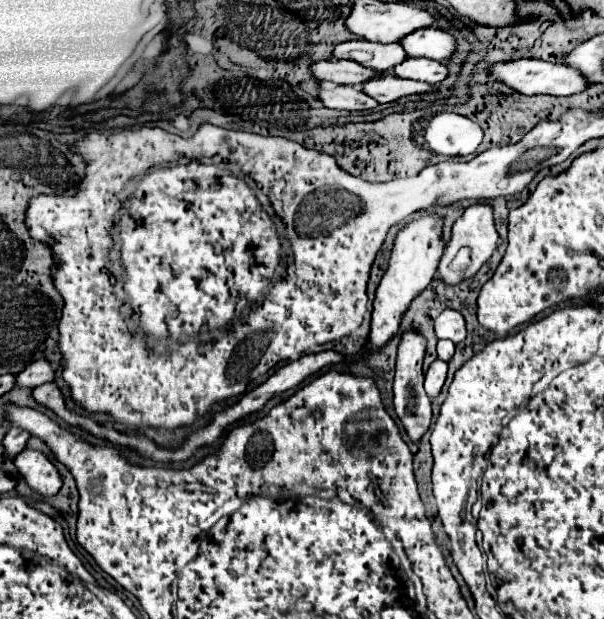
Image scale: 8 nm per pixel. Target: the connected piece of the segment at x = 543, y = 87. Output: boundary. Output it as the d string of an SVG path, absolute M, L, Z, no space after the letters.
M524 58L524 60L510 60L510 62L496 62L488 66L488 74L502 82L504 86L520 92L520 94L552 94L552 96L570 96L576 92L582 92L588 82L584 80L584 76L564 64L556 64L556 62L544 62L544 60L536 60L536 58Z

